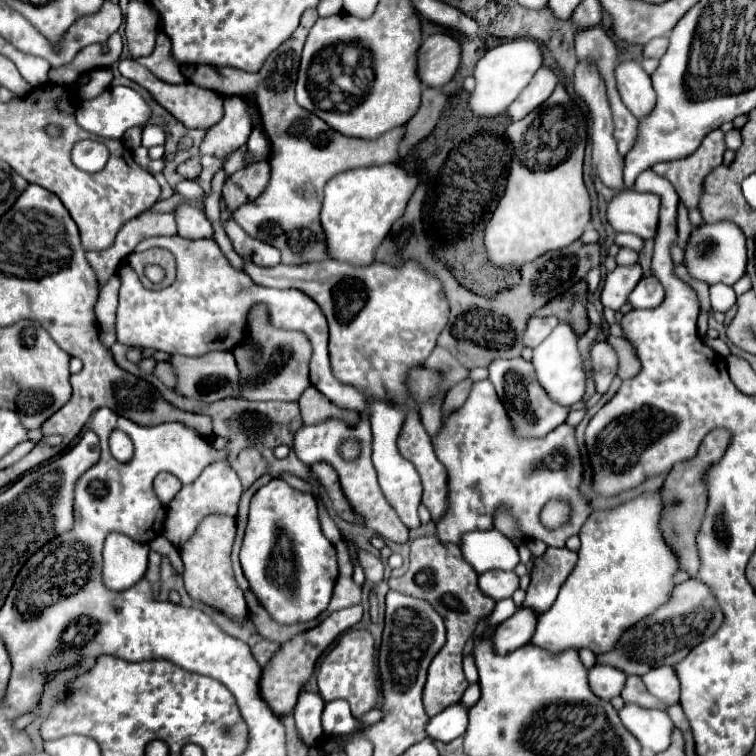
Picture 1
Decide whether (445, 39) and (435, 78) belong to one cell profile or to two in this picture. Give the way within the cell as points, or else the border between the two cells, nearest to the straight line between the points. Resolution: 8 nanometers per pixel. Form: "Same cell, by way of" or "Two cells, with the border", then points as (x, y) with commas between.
Same cell, by way of (444, 69)

